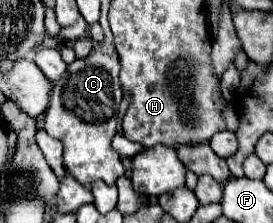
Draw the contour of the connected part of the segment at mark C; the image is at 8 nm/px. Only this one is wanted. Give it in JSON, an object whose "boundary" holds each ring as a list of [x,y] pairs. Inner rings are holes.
{"boundary":[[[107,28],[105,40],[99,42],[87,58],[69,64],[67,72],[55,82],[51,104],[45,112],[47,134],[63,142],[63,164],[67,172],[83,186],[89,186],[95,180],[103,180],[105,184],[113,186],[115,180],[125,174],[119,154],[113,154],[111,146],[121,98],[123,94],[119,86],[119,58],[113,46],[111,30]]]}

